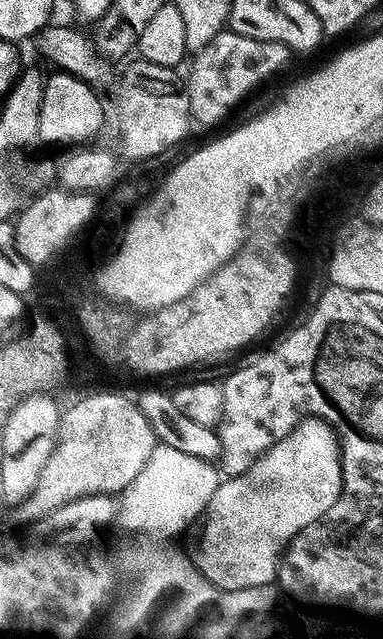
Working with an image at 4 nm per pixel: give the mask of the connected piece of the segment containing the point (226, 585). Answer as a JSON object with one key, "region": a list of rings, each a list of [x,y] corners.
{"region":[[[302,419],[282,439],[261,452],[242,475],[222,478],[215,493],[211,493],[211,501],[205,507],[203,516],[205,532],[201,535],[206,575],[229,593],[251,585],[273,583],[281,560],[296,544],[293,542],[308,527],[316,528],[328,516],[340,496],[341,448],[337,446],[337,435],[322,419]]]}

